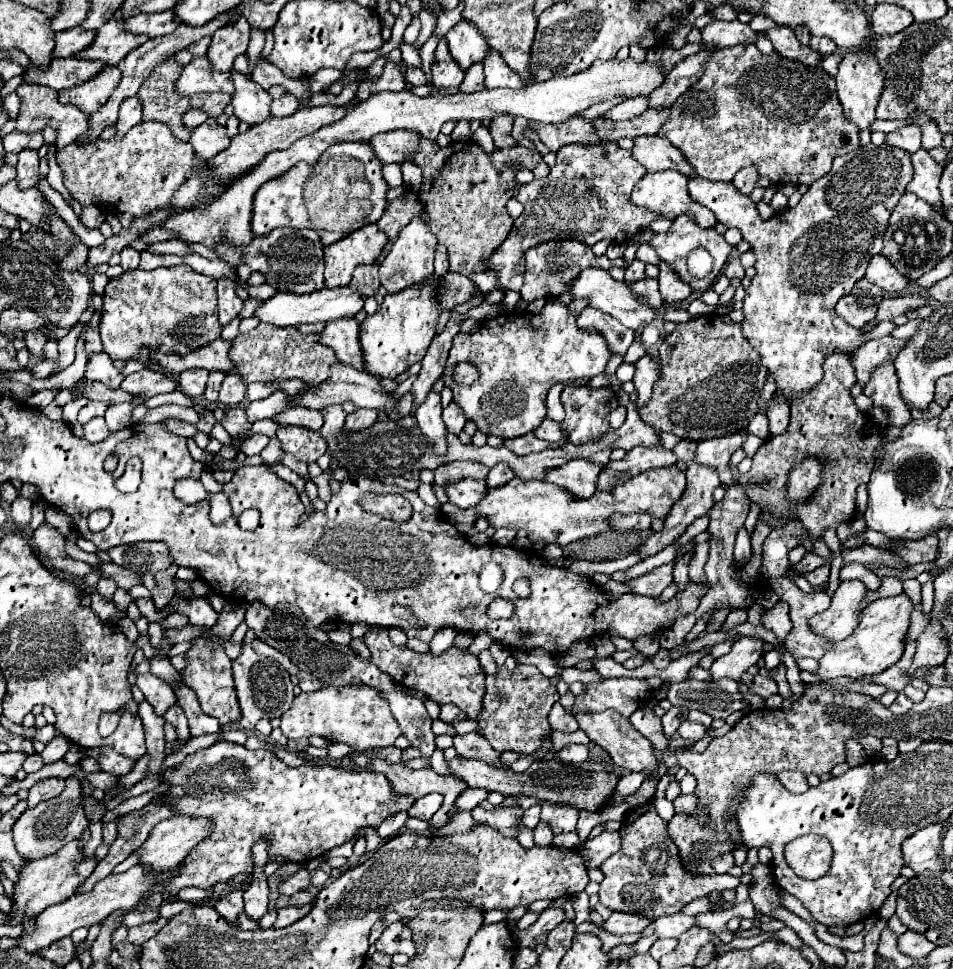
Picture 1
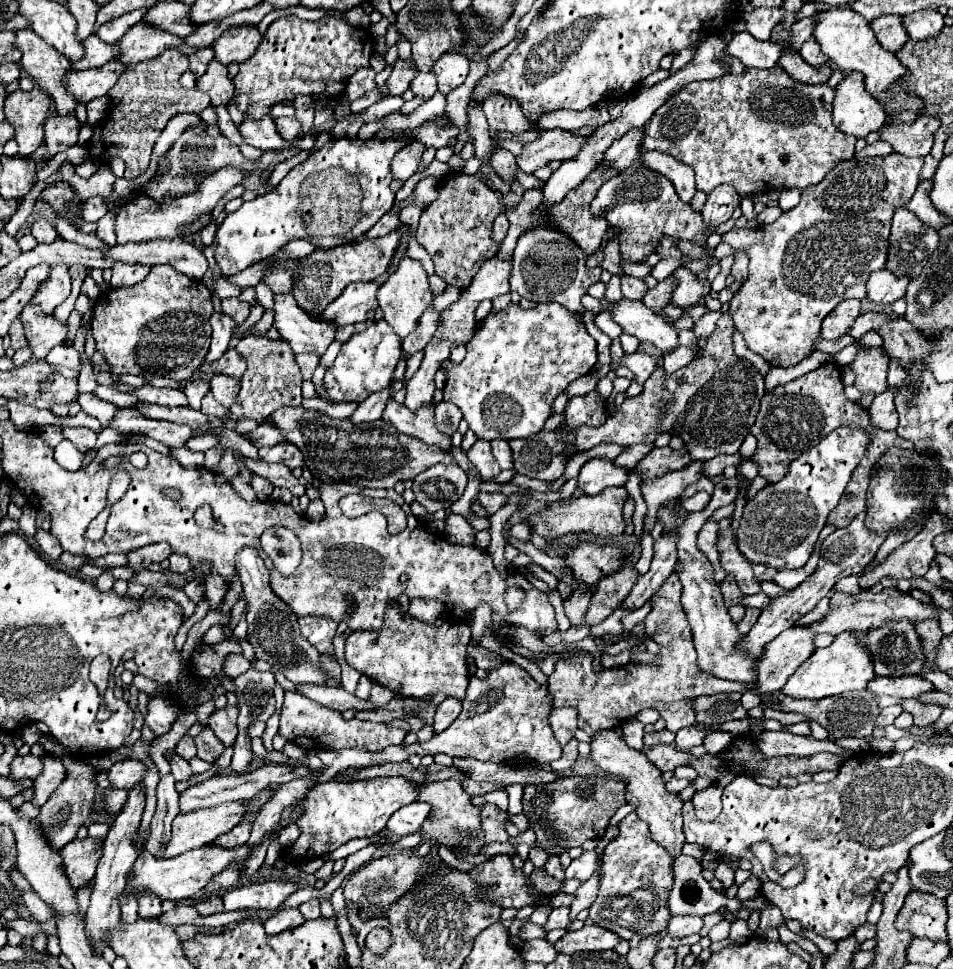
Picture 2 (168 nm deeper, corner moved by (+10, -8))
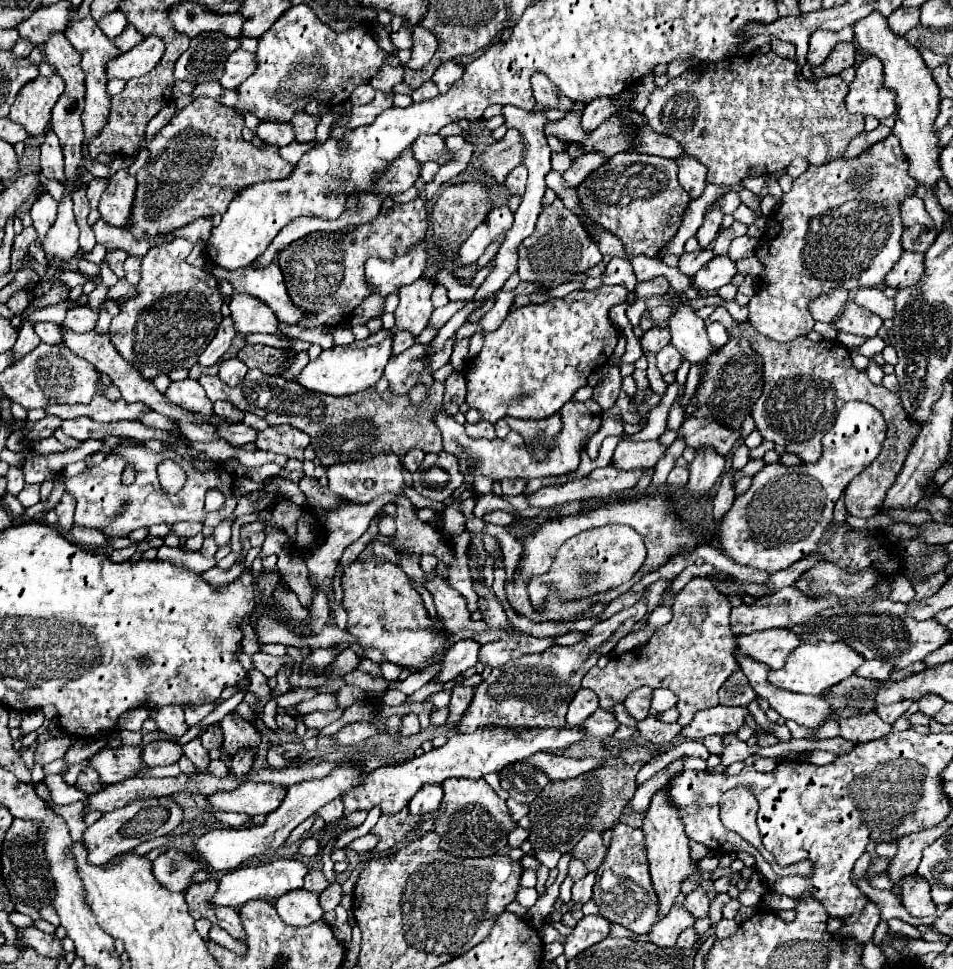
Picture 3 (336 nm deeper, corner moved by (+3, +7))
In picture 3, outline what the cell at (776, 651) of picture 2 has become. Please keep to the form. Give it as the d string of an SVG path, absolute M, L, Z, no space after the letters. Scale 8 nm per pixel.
M763 629L751 635L739 637L739 647L745 655L769 665L771 669L781 669L787 657L799 647L803 639L791 629Z

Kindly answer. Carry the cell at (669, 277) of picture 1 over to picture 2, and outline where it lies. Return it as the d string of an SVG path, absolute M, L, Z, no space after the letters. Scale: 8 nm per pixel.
M678 268L674 276L678 276L678 286L672 296L674 306L690 308L690 306L700 304L710 294L710 282L694 276L688 268Z

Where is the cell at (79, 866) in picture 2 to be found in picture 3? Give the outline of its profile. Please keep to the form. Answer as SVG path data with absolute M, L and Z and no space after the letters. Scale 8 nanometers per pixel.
M155 797L155 799L133 801L133 803L125 805L123 809L103 813L103 817L97 823L89 825L83 833L83 843L89 851L87 861L91 865L105 865L115 855L131 851L143 841L171 833L181 821L183 821L183 811L175 801L171 801L171 797Z

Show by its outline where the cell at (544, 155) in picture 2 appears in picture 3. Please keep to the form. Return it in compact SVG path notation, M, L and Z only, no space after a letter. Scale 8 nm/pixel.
M509 129L505 137L489 145L485 153L473 155L473 165L485 167L499 183L503 183L507 173L515 165L523 163L523 151L525 151L525 141L521 133L517 129Z

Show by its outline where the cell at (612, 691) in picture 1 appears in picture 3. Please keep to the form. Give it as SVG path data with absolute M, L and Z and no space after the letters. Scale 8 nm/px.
M693 577L677 595L673 601L673 619L659 627L653 637L639 649L627 651L623 655L615 655L609 659L605 669L599 669L597 665L589 669L589 673L583 677L583 687L593 689L599 697L601 709L613 709L617 703L623 703L633 689L639 689L643 685L657 689L671 689L677 695L677 709L679 709L679 723L685 727L693 719L693 715L701 709L709 709L717 705L717 691L727 681L729 675L739 671L739 665L733 657L733 635L729 629L729 611L731 605L723 593L719 593L707 577Z

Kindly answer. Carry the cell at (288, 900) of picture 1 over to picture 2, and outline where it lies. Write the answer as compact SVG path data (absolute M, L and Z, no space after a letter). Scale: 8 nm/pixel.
M308 900L300 906L300 912L306 920L316 920L320 916L320 902L318 900Z

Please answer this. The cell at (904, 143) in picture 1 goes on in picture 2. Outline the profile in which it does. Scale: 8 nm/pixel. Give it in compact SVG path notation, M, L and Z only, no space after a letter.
M874 142L874 144L868 144L862 152L856 152L856 160L860 160L860 158L864 158L864 156L888 156L890 152L894 152L892 148L890 148L890 144L886 144L886 142Z

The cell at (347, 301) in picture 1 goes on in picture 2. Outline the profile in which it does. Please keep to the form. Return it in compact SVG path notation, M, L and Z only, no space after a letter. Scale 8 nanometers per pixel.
M358 282L350 284L338 300L334 300L318 320L334 320L336 326L348 326L356 322L366 322L368 312L374 312L378 308L376 292L380 288L380 282Z

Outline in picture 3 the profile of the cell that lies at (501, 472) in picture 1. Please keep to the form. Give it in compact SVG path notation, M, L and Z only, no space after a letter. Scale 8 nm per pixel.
M479 421L477 425L469 425L465 423L465 429L467 429L467 435L473 437L473 439L479 439L479 437L485 437L485 439L495 439L495 427L489 423L489 421Z

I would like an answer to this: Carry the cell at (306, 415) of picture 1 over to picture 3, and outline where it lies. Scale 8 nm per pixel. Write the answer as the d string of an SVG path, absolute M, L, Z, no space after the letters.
M233 423L233 425L219 425L219 433L221 437L233 445L233 447L241 447L241 445L247 445L247 443L255 443L257 439L257 429L253 427L247 427L245 423Z

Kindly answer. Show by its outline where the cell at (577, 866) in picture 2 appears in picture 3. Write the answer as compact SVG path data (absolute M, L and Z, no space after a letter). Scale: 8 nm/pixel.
M571 859L571 863L569 863L569 875L573 877L573 881L583 879L587 873L589 873L589 871L587 871L585 861L581 861L581 859Z

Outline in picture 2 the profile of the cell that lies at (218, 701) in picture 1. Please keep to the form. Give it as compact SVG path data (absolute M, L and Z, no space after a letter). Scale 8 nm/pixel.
M226 694L228 698L228 706L226 710L216 710L210 716L210 728L214 730L216 738L224 744L224 746L232 746L236 736L238 736L238 698L234 694Z

